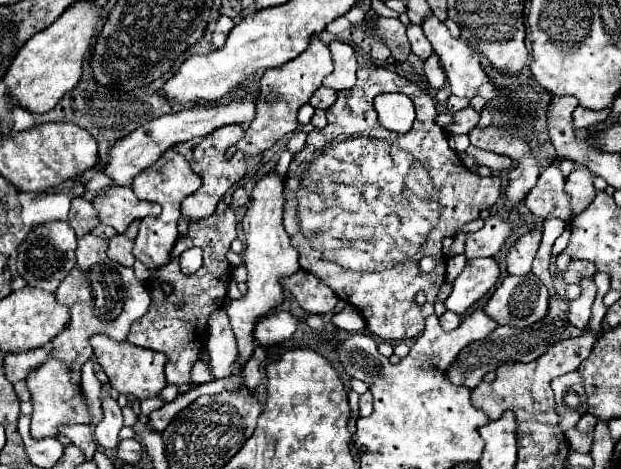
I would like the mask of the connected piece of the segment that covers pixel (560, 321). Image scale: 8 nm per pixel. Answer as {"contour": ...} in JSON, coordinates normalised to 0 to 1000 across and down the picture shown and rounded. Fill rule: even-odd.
{"contour":[[[895,627],[895,631],[886,635],[886,665],[882,665],[882,674],[873,687],[866,687],[866,691],[860,691],[853,699],[802,695],[789,716],[783,716],[779,725],[770,725],[770,729],[754,733],[734,759],[734,772],[721,785],[721,810],[728,819],[741,819],[741,823],[750,823],[750,827],[763,832],[773,819],[773,810],[776,810],[776,802],[783,793],[799,789],[812,772],[821,772],[821,768],[824,772],[857,772],[857,768],[863,768],[889,733],[895,733],[895,729],[905,725],[905,708],[915,695],[911,665],[915,665],[915,635],[905,635],[905,631]]]}

